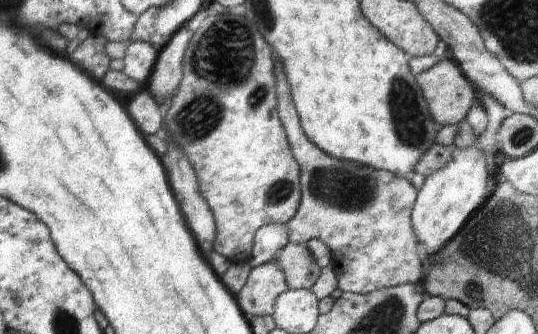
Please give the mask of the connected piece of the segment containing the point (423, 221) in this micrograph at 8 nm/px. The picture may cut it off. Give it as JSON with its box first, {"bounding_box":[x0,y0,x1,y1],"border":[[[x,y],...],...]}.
{"bounding_box":[412,105,495,255],"border":[[[475,105],[468,114],[468,122],[476,135],[475,142],[464,149],[454,148],[451,158],[440,169],[426,176],[422,188],[418,190],[417,205],[413,207],[412,224],[417,240],[426,245],[428,255],[448,245],[449,241],[461,230],[470,215],[479,208],[495,190],[495,181],[488,175],[488,162],[479,139],[489,125],[486,111],[482,105]]]}

